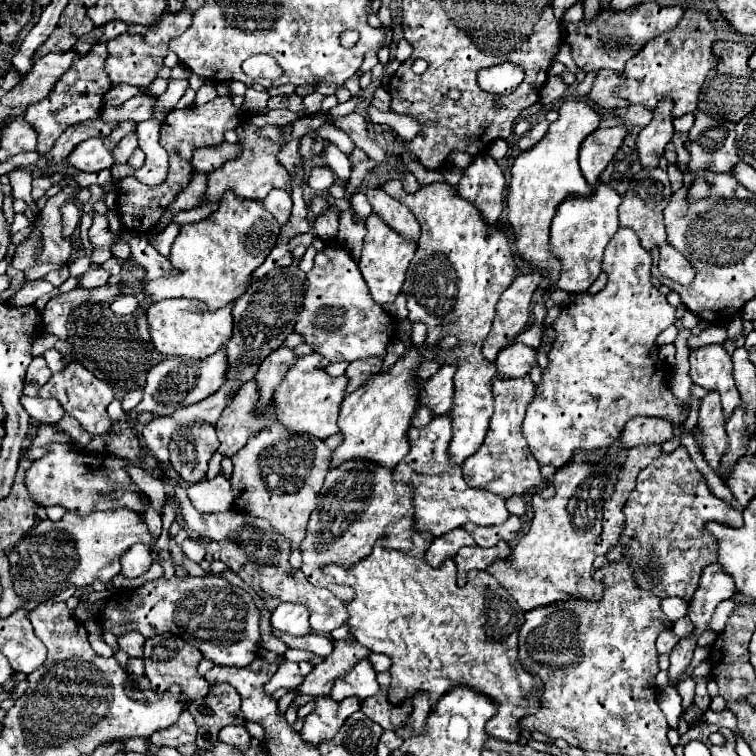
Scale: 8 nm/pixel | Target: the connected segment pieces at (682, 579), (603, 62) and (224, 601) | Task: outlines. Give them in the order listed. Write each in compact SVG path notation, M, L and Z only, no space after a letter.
M684 446L662 454L638 474L636 488L624 506L624 516L626 526L620 540L626 544L624 556L632 562L636 584L660 598L680 596L690 600L698 588L704 564L716 560L716 538L706 530L706 522L716 520L732 528L742 526L742 512L710 492L706 478Z
M648 2L648 4L640 4L622 12L608 12L604 14L604 18L598 14L590 24L578 22L578 24L564 24L566 30L566 42L572 46L574 52L574 60L580 66L580 70L590 72L590 70L602 70L602 68L610 68L610 70L624 70L624 64L642 50L642 46L668 32L674 30L678 20L682 18L684 8L680 6L658 6L656 2Z
M210 574L204 578L188 576L184 580L176 576L170 580L158 578L146 582L136 592L128 592L124 600L116 594L116 602L108 602L104 616L100 614L100 622L116 636L128 630L138 630L144 638L162 632L180 634L214 664L248 666L256 660L256 652L260 650L260 610L252 596Z

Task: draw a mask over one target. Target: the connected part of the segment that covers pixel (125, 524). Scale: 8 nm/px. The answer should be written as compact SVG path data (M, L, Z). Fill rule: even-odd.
M128 508L104 512L96 510L88 516L66 512L64 518L58 522L42 520L18 544L22 560L10 570L14 576L16 592L28 600L44 602L50 600L54 594L66 590L68 582L76 588L88 586L96 578L110 582L118 574L120 556L136 542L144 542L146 546L154 548L156 538L150 534L144 518Z

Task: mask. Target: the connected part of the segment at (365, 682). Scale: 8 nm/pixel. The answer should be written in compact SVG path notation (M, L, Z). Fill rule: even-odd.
M368 658L360 660L344 678L338 678L332 686L330 696L334 700L344 700L346 696L358 696L360 702L372 694L376 694L378 682L376 682L376 670L370 664Z

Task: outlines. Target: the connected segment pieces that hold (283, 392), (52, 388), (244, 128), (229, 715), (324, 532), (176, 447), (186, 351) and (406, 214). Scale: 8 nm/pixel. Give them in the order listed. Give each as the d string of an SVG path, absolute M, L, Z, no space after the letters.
M308 354L302 356L296 366L292 366L282 380L282 384L274 390L274 402L276 402L276 414L280 424L296 430L296 432L308 432L320 440L326 440L332 434L338 434L338 414L340 414L340 404L344 400L344 392L348 386L348 376L338 376L332 378L328 376L318 364L320 364L320 354Z
M70 362L64 370L56 372L46 386L40 390L42 398L56 398L58 402L62 402L62 408L74 416L82 428L86 428L90 434L106 434L112 428L112 420L106 412L108 404L114 400L114 390L104 384L102 380L98 380L92 372L88 372L86 368L82 368L78 362Z
M242 120L234 132L240 138L240 146L242 152L238 154L238 158L228 160L222 168L214 170L212 174L208 174L208 190L206 190L206 198L212 202L218 202L224 194L224 190L232 190L238 198L256 198L256 200L264 200L268 196L268 192L272 188L282 188L286 190L290 186L290 174L288 170L278 162L278 152L284 144L288 144L292 140L292 122L280 126L282 130L282 142L268 142L268 138L260 138L260 126L252 124L250 120Z
M214 684L204 698L192 700L188 704L190 714L198 726L196 746L200 750L210 750L218 742L220 728L228 724L244 724L244 714L240 710L240 696L228 684Z
M352 460L352 462L344 462L340 466L332 466L328 470L328 476L324 480L324 486L316 498L316 510L312 510L310 514L310 522L308 522L308 532L306 538L300 544L302 550L302 572L304 576L316 584L316 586L324 586L328 590L332 590L332 594L340 600L350 600L354 594L348 586L338 586L338 584L330 584L330 576L322 574L322 566L324 564L342 564L342 566L352 566L356 564L358 558L364 558L372 552L372 546L378 538L386 536L384 546L386 548L394 548L394 550L402 550L406 554L418 556L422 558L424 552L428 550L430 542L432 542L432 534L428 532L420 532L414 528L414 508L412 508L412 484L404 484L404 482L394 482L392 478L392 470L376 466L374 462L360 462Z
M202 424L178 432L172 436L170 460L172 468L186 482L200 482L206 476L208 460L218 450L220 442L216 438L216 428Z
M172 298L172 300L160 300L152 304L146 312L148 318L148 330L150 338L158 352L164 356L184 356L184 358L208 358L222 346L226 346L228 338L232 336L232 304L220 308L220 310L202 310L198 300L184 300L184 298Z
M380 186L368 188L366 190L366 198L368 198L372 210L388 226L392 226L404 238L418 240L418 236L420 236L420 224L416 222L414 214L404 204L396 202L396 198L392 198L390 194L384 194L384 190L380 190Z

